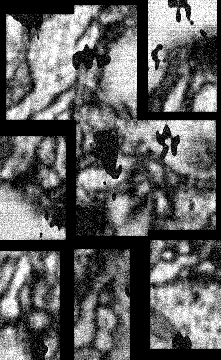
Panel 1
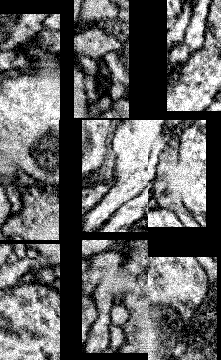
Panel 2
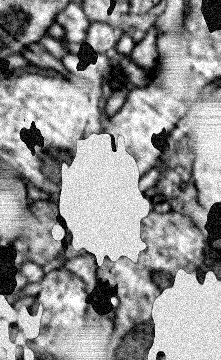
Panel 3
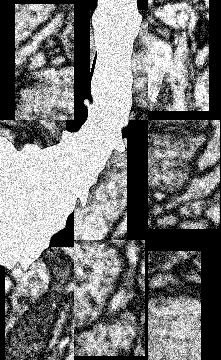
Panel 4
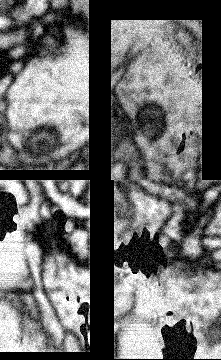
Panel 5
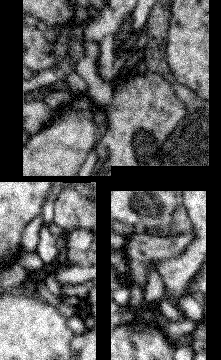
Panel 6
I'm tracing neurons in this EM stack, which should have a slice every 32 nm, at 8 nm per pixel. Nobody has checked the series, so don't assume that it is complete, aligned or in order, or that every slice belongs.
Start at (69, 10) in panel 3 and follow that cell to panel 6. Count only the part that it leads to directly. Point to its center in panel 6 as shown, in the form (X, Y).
(47, 249)

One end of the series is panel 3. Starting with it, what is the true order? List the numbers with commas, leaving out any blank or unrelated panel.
3, 4, 2, 1, 6, 5

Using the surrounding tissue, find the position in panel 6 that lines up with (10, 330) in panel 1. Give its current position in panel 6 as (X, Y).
(81, 100)

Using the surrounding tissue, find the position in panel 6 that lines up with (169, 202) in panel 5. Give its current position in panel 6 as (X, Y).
(160, 258)

